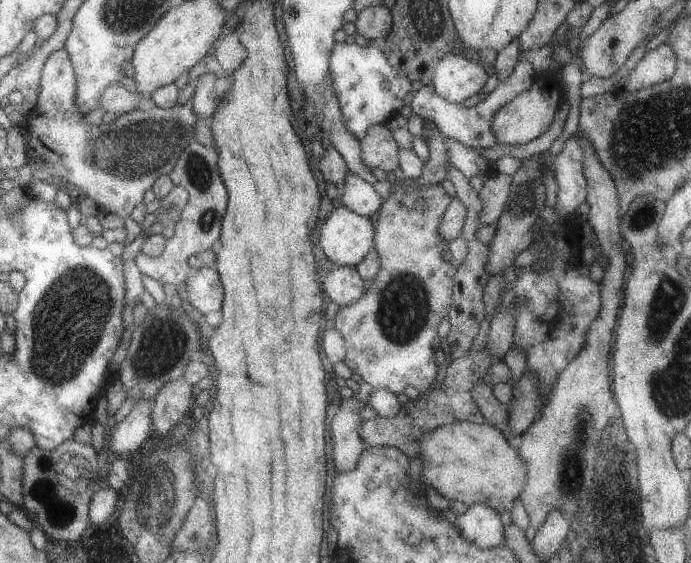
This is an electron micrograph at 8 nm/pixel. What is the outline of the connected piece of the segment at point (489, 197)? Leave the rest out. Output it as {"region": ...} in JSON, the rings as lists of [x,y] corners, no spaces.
{"region":[[[491,174],[485,178],[483,186],[479,188],[479,198],[481,198],[481,212],[479,212],[479,222],[483,226],[491,226],[499,220],[503,214],[503,208],[507,204],[511,192],[511,176],[507,174]]]}

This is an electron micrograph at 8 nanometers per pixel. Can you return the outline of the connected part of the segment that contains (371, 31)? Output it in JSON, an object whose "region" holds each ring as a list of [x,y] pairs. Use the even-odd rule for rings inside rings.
{"region":[[[375,4],[363,8],[355,16],[355,32],[371,42],[383,42],[383,38],[391,32],[393,16],[385,4]]]}

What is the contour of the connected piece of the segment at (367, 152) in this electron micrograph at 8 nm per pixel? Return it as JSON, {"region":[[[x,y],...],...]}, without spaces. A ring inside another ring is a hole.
{"region":[[[371,126],[359,140],[361,162],[365,168],[385,170],[387,174],[397,174],[399,166],[399,146],[385,126]]]}

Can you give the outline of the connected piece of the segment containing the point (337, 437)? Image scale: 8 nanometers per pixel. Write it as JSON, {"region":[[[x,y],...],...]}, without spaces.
{"region":[[[355,398],[341,400],[341,406],[331,420],[329,428],[329,436],[333,440],[331,458],[337,474],[351,472],[357,466],[361,452],[365,450],[365,442],[361,440],[359,434],[359,426],[363,422],[359,418],[359,412],[363,410],[363,406],[365,404]]]}

